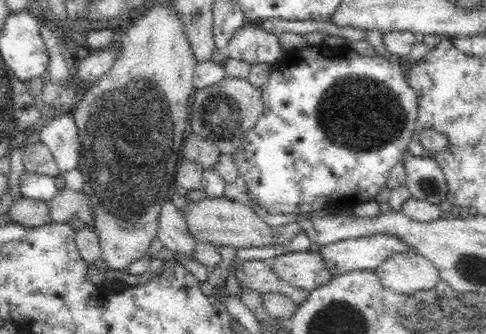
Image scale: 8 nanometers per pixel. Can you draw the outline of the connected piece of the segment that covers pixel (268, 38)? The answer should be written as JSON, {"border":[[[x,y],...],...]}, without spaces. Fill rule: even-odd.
{"border":[[[246,22],[232,35],[224,51],[227,57],[250,64],[272,64],[284,54],[279,36],[265,31],[259,24]]]}

